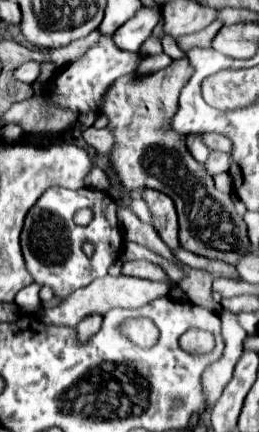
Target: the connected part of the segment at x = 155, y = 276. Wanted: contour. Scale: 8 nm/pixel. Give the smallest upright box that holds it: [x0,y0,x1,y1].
[122,261,176,289]

